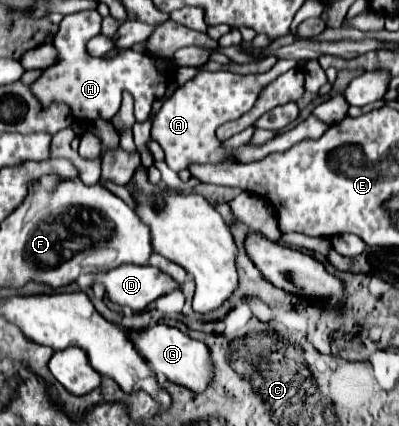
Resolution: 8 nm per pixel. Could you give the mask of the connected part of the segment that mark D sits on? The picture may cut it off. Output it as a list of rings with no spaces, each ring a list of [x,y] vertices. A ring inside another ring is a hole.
[[[132,263],[120,265],[106,273],[96,273],[94,283],[108,291],[112,303],[130,307],[136,313],[144,311],[158,297],[178,289],[178,283],[172,283],[172,277],[164,275],[160,269]]]

